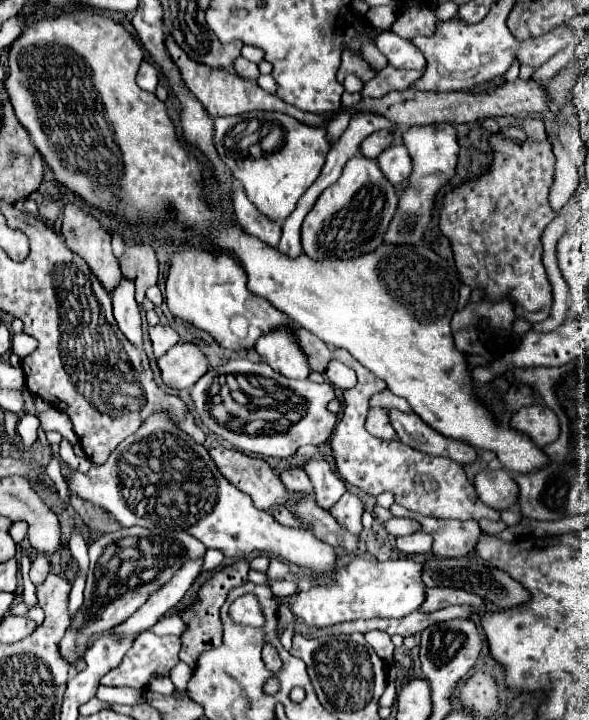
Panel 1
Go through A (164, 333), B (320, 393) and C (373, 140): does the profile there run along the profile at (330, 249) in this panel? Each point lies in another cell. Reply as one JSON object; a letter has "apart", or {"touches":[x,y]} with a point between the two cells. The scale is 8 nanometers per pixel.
{"A":"apart","B":"apart","C":{"touches":[366,156]}}

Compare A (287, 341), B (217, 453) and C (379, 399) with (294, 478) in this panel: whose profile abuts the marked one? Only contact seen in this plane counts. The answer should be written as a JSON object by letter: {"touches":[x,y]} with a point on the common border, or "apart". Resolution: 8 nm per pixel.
{"A":"apart","B":{"touches":[282,482]},"C":"apart"}

